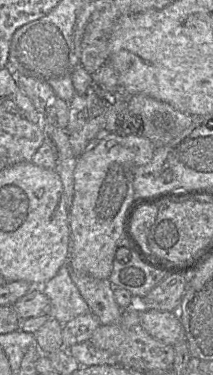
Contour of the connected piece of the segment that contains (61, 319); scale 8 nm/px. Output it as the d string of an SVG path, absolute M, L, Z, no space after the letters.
M63 265L57 274L40 290L50 300L49 318L55 318L62 326L75 317L91 313L89 305L70 276L69 265Z

